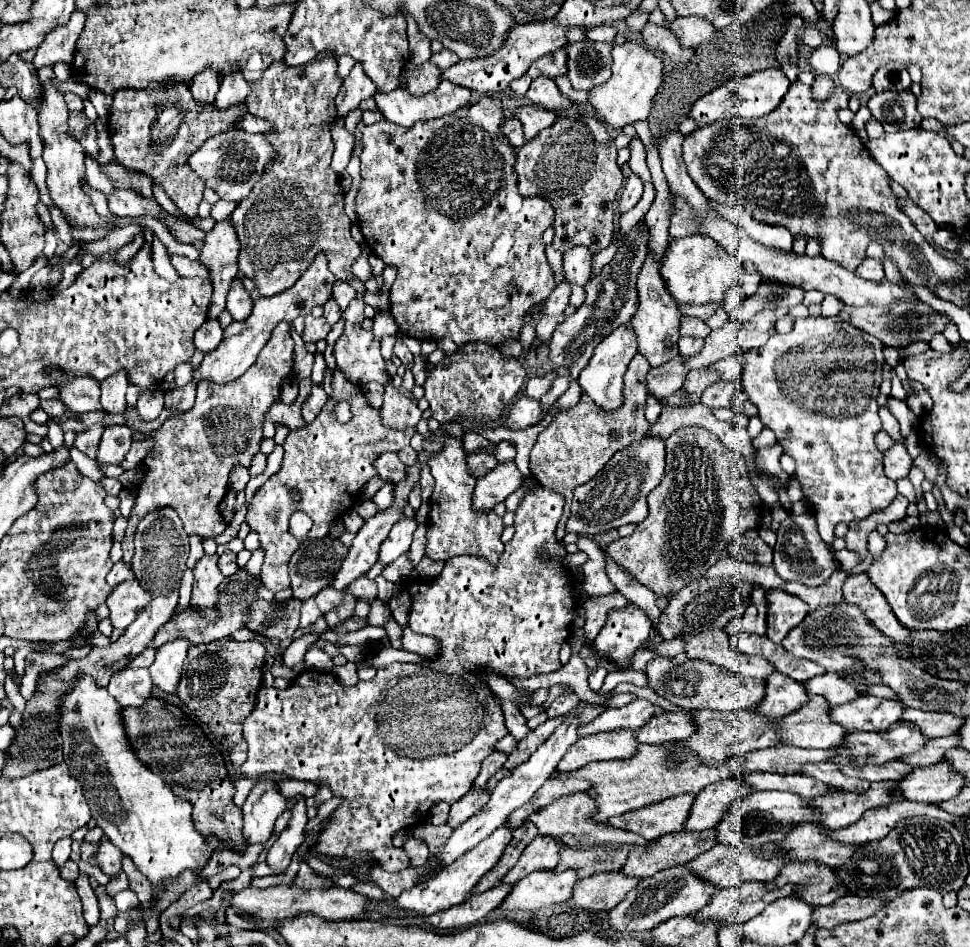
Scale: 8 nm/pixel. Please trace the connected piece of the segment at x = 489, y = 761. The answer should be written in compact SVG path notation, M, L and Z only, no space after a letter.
M491 753L485 761L483 761L483 765L481 765L481 773L477 775L477 779L475 779L475 783L473 783L473 789L483 789L485 787L485 783L503 767L503 761L507 759L507 753Z

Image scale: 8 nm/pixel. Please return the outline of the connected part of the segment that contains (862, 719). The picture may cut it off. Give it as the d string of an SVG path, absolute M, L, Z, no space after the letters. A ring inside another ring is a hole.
M865 695L853 699L851 703L835 705L829 709L831 721L839 723L843 729L859 731L887 731L887 727L903 715L903 703Z

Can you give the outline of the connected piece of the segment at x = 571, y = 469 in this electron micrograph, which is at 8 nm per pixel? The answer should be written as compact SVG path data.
M635 355L625 373L625 389L623 389L623 407L619 411L599 411L587 395L581 395L579 403L571 409L559 409L549 427L545 427L531 449L529 471L533 479L553 491L559 491L565 497L565 511L557 523L555 537L565 537L565 523L569 519L569 507L573 499L573 489L593 479L605 463L621 449L627 449L633 441L643 439L649 423L645 419L645 399L647 399L647 383L643 389L643 381L647 377L649 363L643 355Z

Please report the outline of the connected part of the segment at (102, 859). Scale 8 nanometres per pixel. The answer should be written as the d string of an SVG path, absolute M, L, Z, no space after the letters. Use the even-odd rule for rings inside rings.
M103 839L103 841L99 843L95 857L97 857L97 867L99 867L105 875L113 877L113 875L121 873L123 853L121 853L109 839Z

